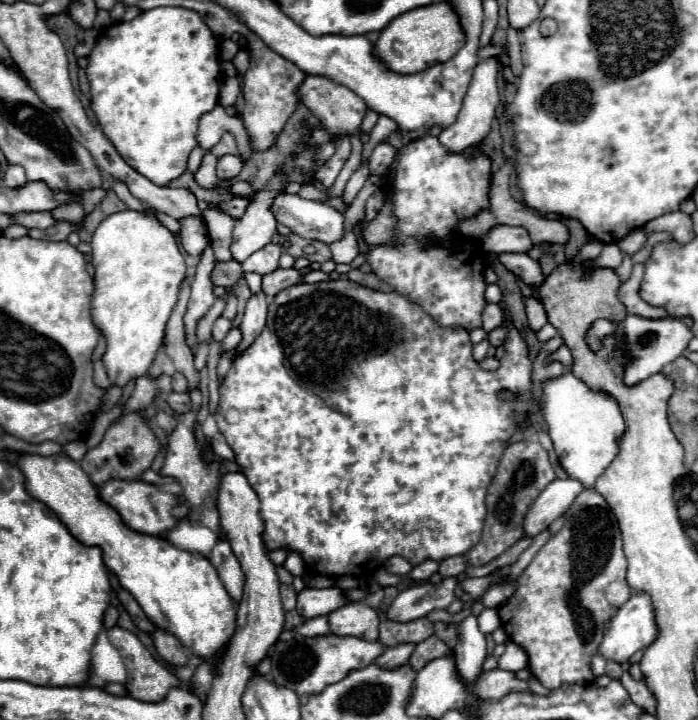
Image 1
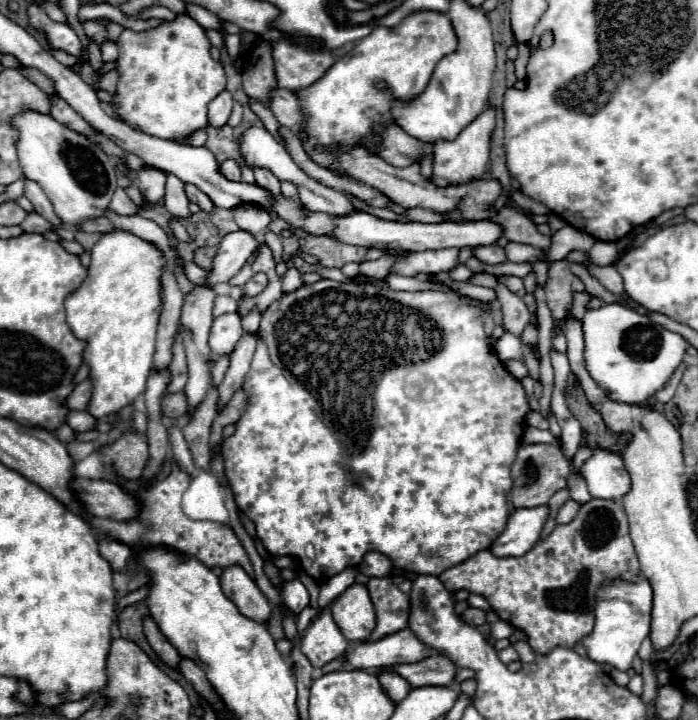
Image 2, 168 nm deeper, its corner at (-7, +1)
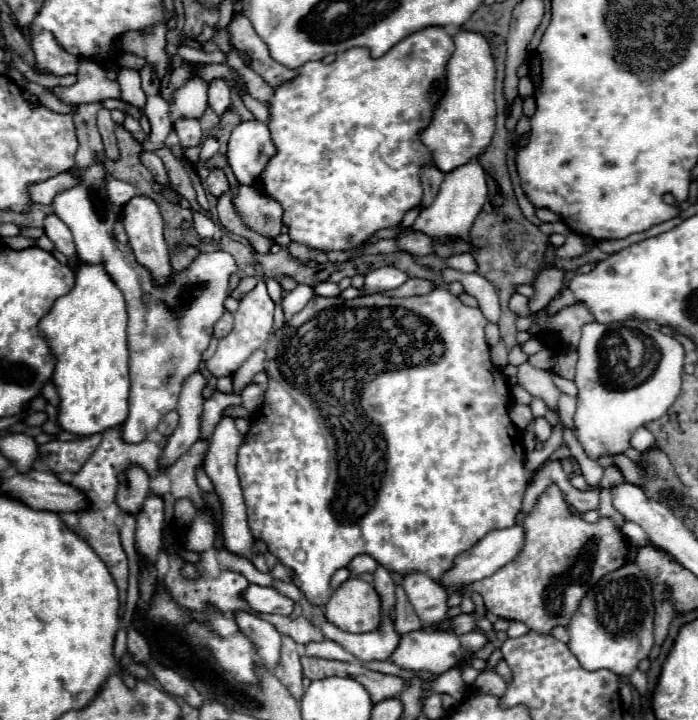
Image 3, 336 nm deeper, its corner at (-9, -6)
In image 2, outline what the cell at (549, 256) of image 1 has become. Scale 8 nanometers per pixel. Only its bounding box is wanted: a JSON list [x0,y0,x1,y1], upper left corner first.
[544,260,574,322]

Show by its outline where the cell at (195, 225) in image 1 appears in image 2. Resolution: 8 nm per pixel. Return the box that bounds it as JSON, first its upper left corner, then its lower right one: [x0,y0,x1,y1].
[164,174,190,218]

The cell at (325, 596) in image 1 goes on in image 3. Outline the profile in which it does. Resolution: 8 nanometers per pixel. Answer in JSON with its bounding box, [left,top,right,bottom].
[244,585,294,615]

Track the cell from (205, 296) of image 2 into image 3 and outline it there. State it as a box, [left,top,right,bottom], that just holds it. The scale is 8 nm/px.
[160,371,208,469]

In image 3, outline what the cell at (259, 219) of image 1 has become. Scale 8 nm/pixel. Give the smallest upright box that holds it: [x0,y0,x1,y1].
[52,163,238,443]

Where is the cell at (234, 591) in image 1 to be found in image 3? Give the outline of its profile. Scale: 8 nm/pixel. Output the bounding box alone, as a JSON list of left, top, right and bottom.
[234,611,280,669]

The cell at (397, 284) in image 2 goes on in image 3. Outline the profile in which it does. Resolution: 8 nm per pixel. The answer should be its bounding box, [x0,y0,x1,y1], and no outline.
[314,281,342,297]

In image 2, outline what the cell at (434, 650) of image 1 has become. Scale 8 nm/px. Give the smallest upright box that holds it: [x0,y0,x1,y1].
[388,654,456,688]

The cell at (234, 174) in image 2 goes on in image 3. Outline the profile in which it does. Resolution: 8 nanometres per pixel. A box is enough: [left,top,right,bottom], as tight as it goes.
[206,169,230,197]

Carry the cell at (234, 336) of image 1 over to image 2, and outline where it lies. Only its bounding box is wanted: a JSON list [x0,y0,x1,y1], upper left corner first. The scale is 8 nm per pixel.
[212,356,230,386]

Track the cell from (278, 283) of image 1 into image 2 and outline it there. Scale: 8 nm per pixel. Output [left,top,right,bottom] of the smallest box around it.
[244,274,268,296]

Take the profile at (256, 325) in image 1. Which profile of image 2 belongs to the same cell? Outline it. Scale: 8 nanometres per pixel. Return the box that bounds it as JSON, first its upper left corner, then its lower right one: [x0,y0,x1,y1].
[218,334,258,412]

